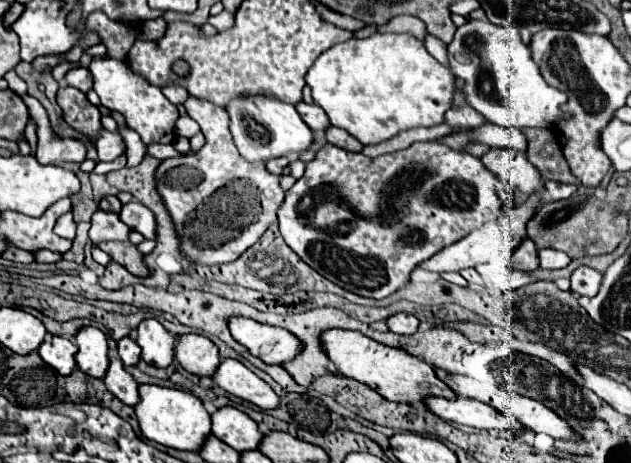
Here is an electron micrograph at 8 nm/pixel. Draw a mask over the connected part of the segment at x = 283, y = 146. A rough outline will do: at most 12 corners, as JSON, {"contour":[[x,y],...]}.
{"contour":[[232,99],[226,111],[246,161],[300,155],[314,141],[296,107]]}

